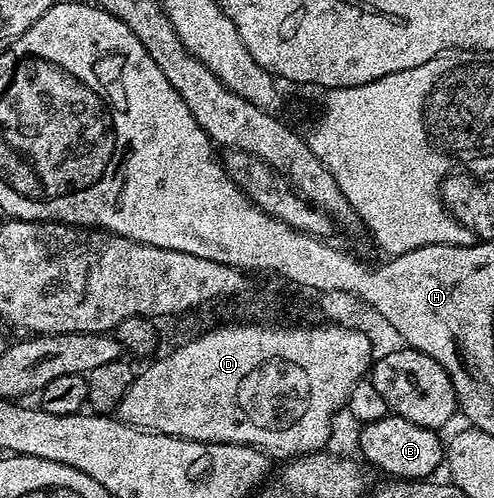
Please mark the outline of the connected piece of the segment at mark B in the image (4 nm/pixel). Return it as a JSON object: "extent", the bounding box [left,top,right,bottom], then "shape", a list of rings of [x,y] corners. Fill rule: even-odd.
{"extent":[357,413,444,481],"shape":[[[388,413],[380,417],[380,421],[361,424],[362,432],[358,435],[357,454],[371,468],[383,471],[383,476],[395,479],[408,479],[411,481],[426,481],[437,467],[441,468],[444,463],[444,443],[438,440],[437,430],[415,425],[413,421],[404,421],[404,417]]]}

